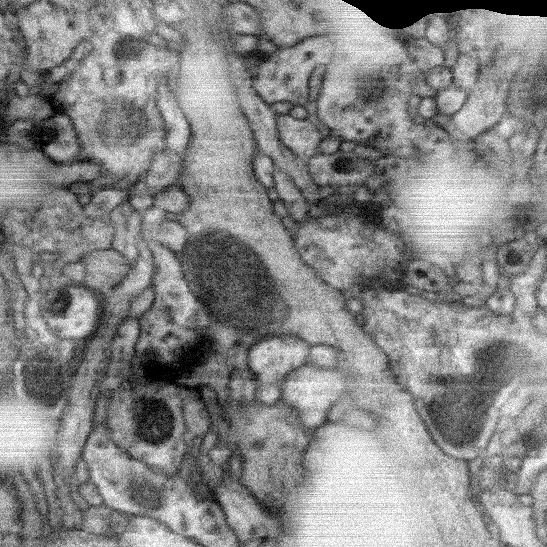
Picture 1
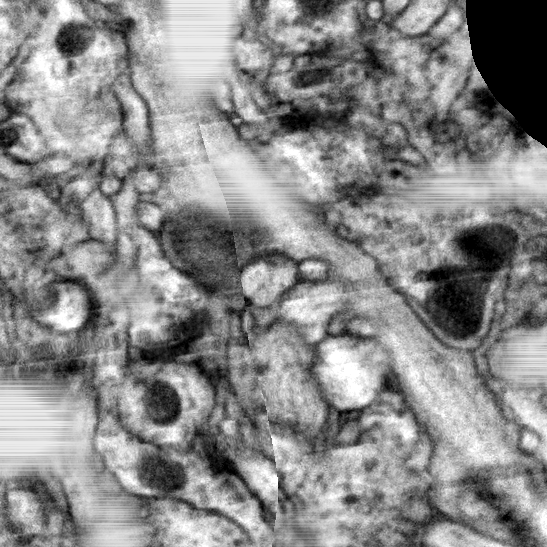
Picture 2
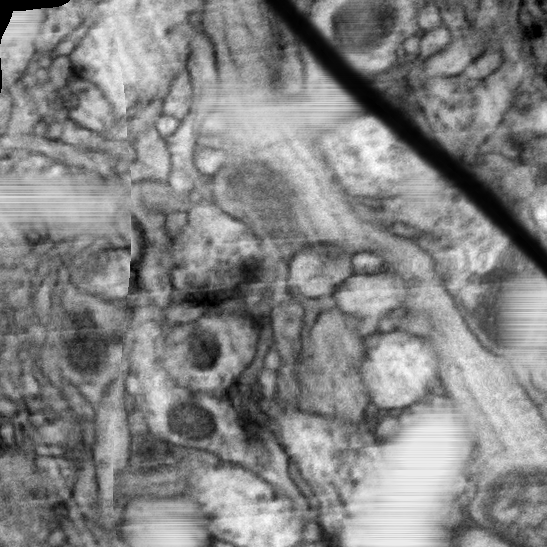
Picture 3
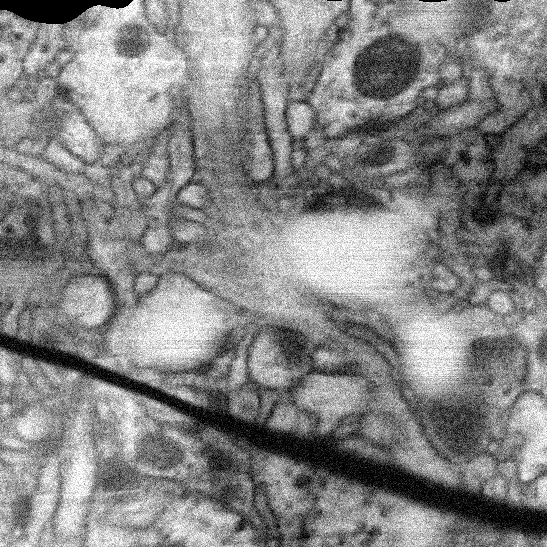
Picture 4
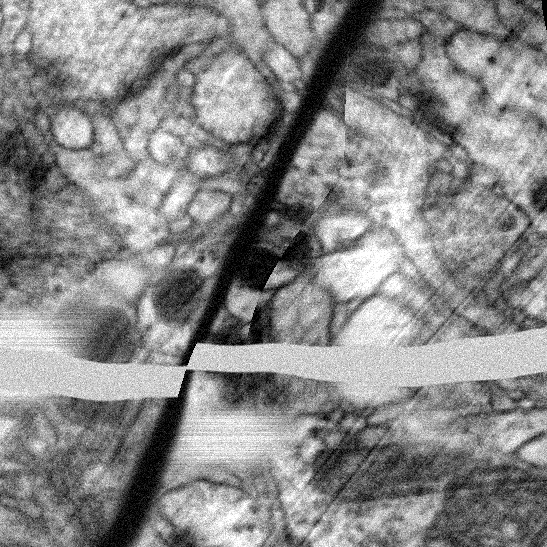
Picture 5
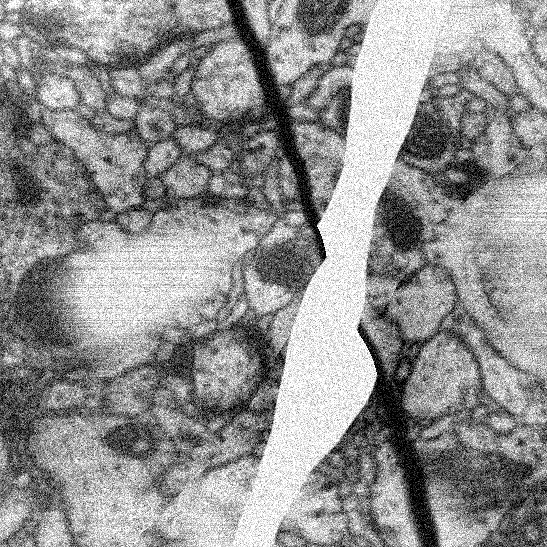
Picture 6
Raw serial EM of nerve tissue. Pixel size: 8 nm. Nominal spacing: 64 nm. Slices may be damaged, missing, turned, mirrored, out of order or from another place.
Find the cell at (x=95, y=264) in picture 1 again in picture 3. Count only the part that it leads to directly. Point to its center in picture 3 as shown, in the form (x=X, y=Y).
(x=155, y=195)

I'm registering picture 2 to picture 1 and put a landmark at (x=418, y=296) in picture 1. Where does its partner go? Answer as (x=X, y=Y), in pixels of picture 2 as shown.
(x=396, y=196)

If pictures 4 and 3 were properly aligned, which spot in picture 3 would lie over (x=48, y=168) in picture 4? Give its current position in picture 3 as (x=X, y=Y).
(x=68, y=149)

